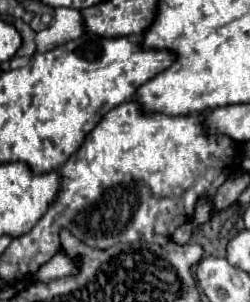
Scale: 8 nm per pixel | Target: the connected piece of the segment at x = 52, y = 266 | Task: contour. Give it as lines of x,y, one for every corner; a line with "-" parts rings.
60,251
46,265
40,267
40,271
36,273
36,279
38,281
50,281
50,279
72,275
72,273
76,273
74,263
64,255
64,251

